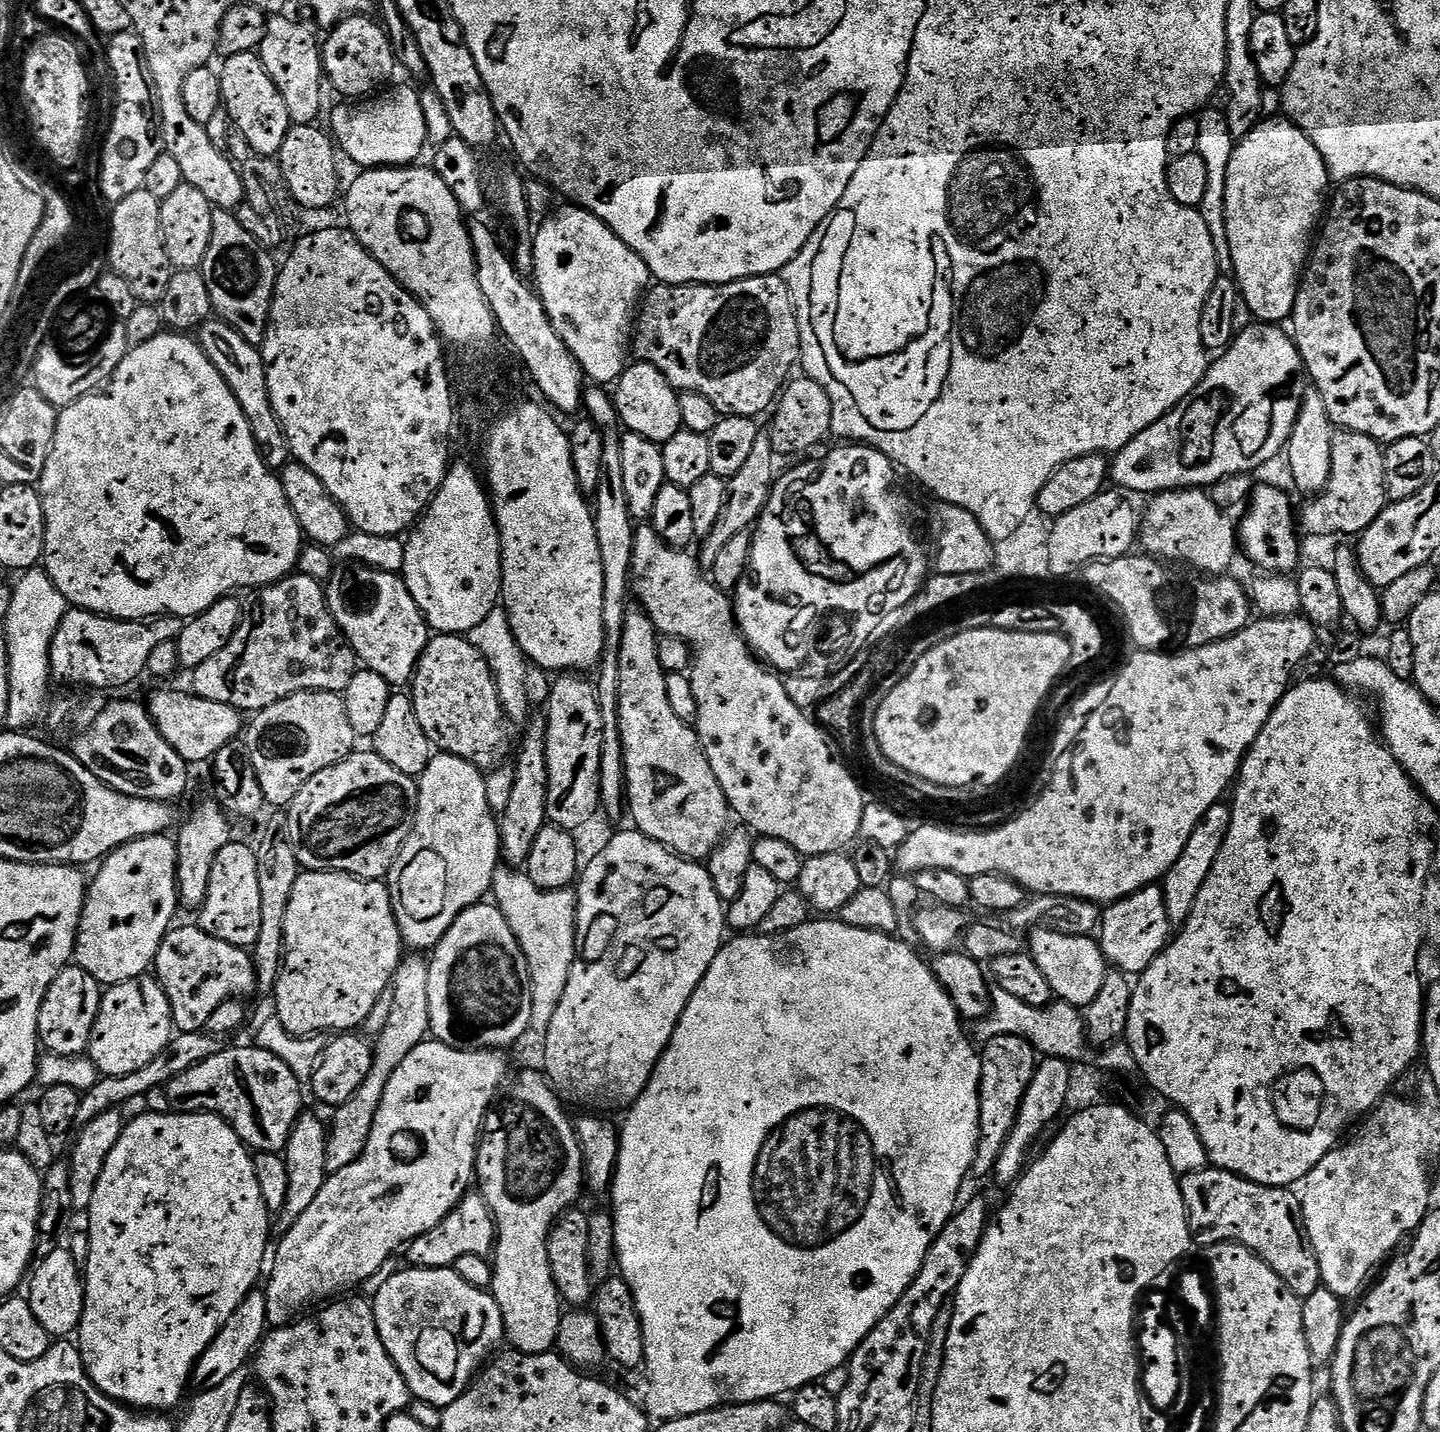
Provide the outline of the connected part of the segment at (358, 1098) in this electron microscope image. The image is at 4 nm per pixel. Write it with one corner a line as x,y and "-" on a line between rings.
408,952
401,957
398,970
393,976
395,988
393,1007
383,1030
373,1043
372,1064
366,1081
355,1095
335,1109
334,1126
328,1135
327,1168
329,1173
337,1172
354,1161
365,1150
373,1128
374,1116
381,1104
382,1094
390,1077
402,1064
406,1055
418,1044
427,1039
429,1026
429,968
427,957
420,952

